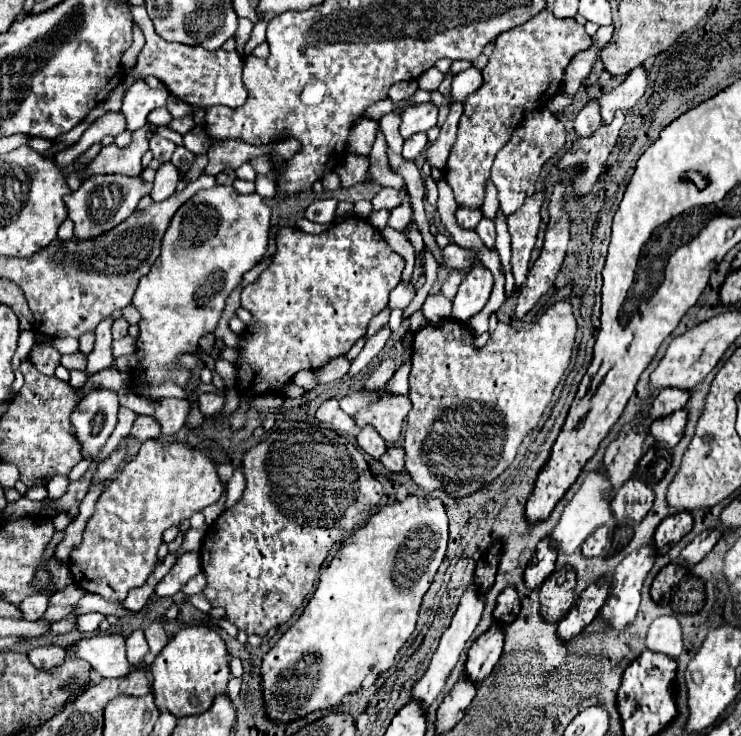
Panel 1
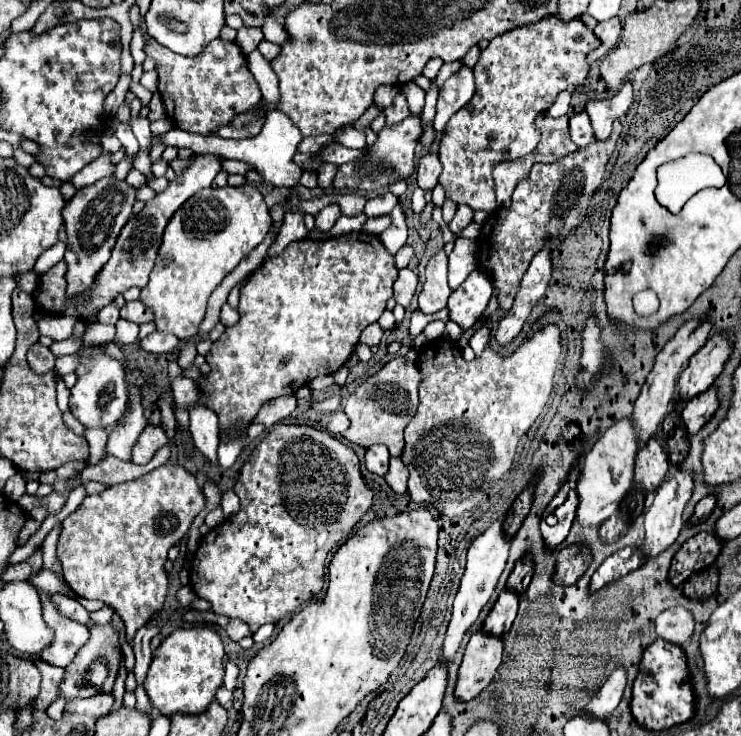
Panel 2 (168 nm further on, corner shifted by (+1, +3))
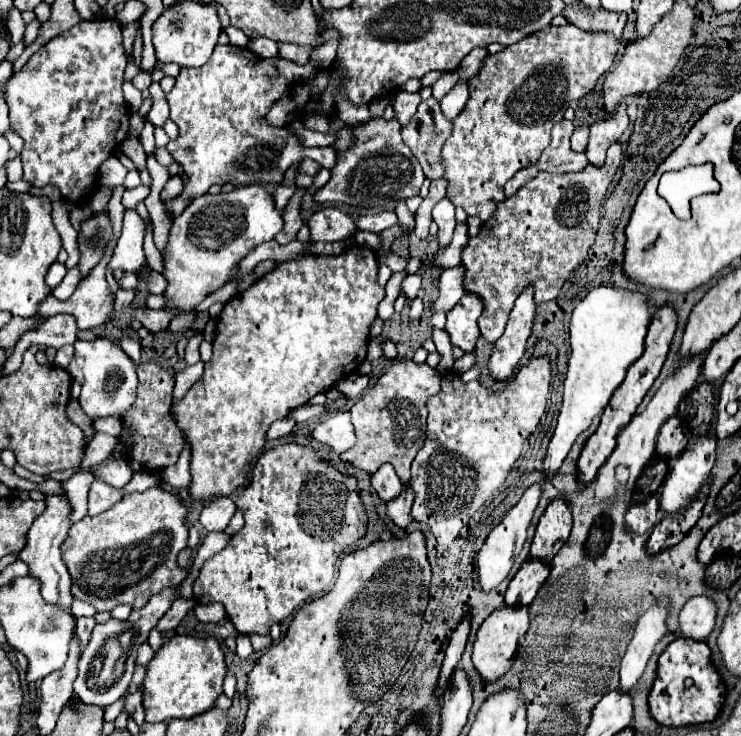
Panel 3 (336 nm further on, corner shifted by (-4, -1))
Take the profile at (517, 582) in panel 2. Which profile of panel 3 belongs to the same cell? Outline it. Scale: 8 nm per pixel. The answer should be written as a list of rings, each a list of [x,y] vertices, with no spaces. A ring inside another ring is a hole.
[[[562,499],[552,501],[536,527],[536,535],[530,545],[530,559],[552,561],[558,549],[568,539],[570,529],[572,529],[572,515],[568,505]]]

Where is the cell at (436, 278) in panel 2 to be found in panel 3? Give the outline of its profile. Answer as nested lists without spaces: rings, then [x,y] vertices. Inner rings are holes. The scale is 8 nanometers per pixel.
[[[444,197],[444,199],[440,199],[440,201],[436,203],[432,215],[434,215],[436,225],[440,227],[440,231],[438,231],[440,249],[446,249],[446,245],[448,245],[450,239],[452,239],[454,227],[456,227],[456,221],[454,221],[454,205]]]

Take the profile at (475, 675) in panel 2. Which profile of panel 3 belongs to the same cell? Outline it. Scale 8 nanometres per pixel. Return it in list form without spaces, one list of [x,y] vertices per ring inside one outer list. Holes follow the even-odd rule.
[[[500,607],[494,611],[478,629],[476,643],[474,643],[474,653],[472,653],[472,663],[484,683],[492,683],[500,679],[510,667],[512,661],[524,641],[524,633],[528,631],[528,607]]]

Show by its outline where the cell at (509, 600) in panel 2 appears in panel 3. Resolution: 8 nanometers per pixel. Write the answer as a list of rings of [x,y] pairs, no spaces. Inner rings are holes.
[[[526,561],[506,591],[506,605],[530,605],[546,581],[550,567],[542,561]]]

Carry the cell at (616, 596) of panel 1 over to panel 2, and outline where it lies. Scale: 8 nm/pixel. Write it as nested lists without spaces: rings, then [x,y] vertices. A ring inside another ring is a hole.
[[[679,469],[671,477],[667,477],[659,489],[655,491],[655,499],[651,507],[645,513],[645,541],[643,553],[651,553],[651,557],[657,557],[661,551],[665,551],[679,535],[683,527],[683,509],[693,493],[693,473],[689,469]]]

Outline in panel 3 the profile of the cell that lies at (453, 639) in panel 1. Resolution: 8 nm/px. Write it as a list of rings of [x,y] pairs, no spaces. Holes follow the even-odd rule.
[[[534,483],[532,487],[528,487],[522,495],[522,499],[506,513],[506,517],[492,529],[492,533],[486,537],[480,553],[478,553],[478,583],[480,583],[480,589],[484,593],[490,593],[492,589],[496,589],[508,575],[512,563],[514,563],[514,557],[522,551],[522,545],[526,541],[526,529],[532,521],[532,515],[534,515],[534,509],[538,505],[538,499],[542,495],[542,485],[540,483]]]

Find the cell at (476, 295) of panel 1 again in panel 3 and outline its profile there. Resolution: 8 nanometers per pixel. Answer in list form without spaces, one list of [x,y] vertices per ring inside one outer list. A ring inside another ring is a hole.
[[[464,293],[464,297],[446,313],[446,331],[450,333],[452,345],[458,345],[466,353],[474,349],[476,339],[480,337],[478,317],[482,311],[484,305],[480,305],[480,297],[470,297],[470,293]]]

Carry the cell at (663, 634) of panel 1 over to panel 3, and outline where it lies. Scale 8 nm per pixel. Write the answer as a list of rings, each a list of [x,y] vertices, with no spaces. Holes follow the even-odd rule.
[[[692,597],[690,601],[686,601],[686,605],[678,615],[682,637],[704,641],[714,629],[714,617],[716,617],[716,605],[712,603],[712,599]]]

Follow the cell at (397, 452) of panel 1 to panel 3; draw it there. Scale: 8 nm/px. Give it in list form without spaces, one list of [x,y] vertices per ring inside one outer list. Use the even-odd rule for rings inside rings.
[[[404,487],[400,497],[396,497],[396,501],[388,503],[388,517],[398,525],[398,527],[408,527],[412,523],[410,517],[410,509],[414,503],[414,491],[410,487]]]

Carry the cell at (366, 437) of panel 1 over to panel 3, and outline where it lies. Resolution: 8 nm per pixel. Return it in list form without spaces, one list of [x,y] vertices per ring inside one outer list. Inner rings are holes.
[[[382,465],[374,475],[372,475],[372,487],[378,491],[378,495],[384,501],[394,499],[402,491],[402,481],[396,477],[396,471],[392,465]]]

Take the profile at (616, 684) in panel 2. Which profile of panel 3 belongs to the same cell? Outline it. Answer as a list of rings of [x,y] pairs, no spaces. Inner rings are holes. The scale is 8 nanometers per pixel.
[[[668,601],[652,605],[636,623],[636,633],[628,643],[628,649],[620,663],[620,693],[628,693],[636,681],[640,679],[654,645],[666,633],[666,615],[668,615]]]

